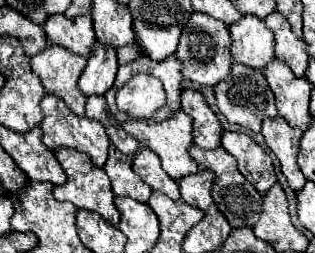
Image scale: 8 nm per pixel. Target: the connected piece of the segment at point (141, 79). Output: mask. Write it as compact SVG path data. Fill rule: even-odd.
M137 74L117 92L117 106L135 116L149 118L165 104L165 90L159 78L151 74Z

